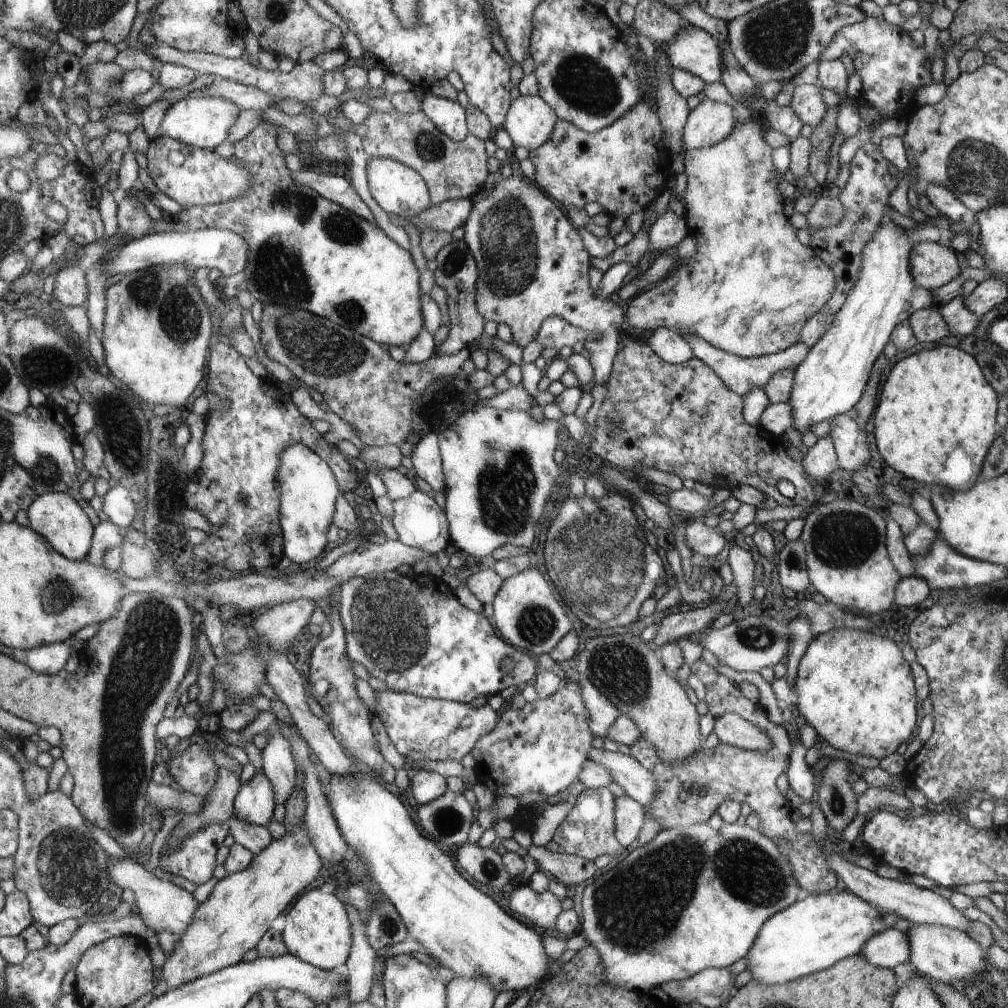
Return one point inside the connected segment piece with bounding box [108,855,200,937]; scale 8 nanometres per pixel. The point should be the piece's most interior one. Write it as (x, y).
(164, 906)

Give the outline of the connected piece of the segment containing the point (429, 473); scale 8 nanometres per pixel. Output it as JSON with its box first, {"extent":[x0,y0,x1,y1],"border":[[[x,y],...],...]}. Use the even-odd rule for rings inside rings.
{"extent":[408,433,445,495],"border":[[[437,433],[426,434],[414,448],[410,448],[408,456],[413,464],[411,476],[426,480],[434,495],[442,494],[445,478]]]}

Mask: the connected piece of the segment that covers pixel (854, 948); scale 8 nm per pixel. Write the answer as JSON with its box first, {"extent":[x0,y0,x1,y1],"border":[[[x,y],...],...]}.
{"extent":[747,892,900,986],"border":[[[832,892],[803,895],[800,900],[778,912],[760,928],[747,956],[747,967],[752,980],[766,986],[788,984],[830,968],[844,958],[860,955],[864,944],[882,930],[891,928],[900,916],[896,912],[882,912],[868,904],[856,893]]]}

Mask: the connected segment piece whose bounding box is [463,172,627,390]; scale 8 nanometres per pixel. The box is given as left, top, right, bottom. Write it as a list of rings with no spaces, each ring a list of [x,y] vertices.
[[[517,172],[509,177],[500,177],[494,188],[490,189],[488,198],[476,202],[472,214],[464,224],[464,242],[471,249],[479,267],[479,282],[476,287],[476,308],[484,316],[484,320],[493,320],[498,325],[506,324],[512,332],[512,344],[524,349],[534,340],[540,327],[548,316],[560,316],[572,326],[584,332],[598,332],[602,340],[586,341],[584,348],[590,352],[590,363],[594,369],[594,379],[584,387],[591,390],[596,385],[605,386],[608,382],[613,359],[618,350],[620,335],[626,326],[626,316],[622,305],[608,299],[592,298],[590,290],[590,254],[582,244],[580,234],[566,220],[566,214],[556,206],[547,193],[537,184],[530,184],[527,177]]]

